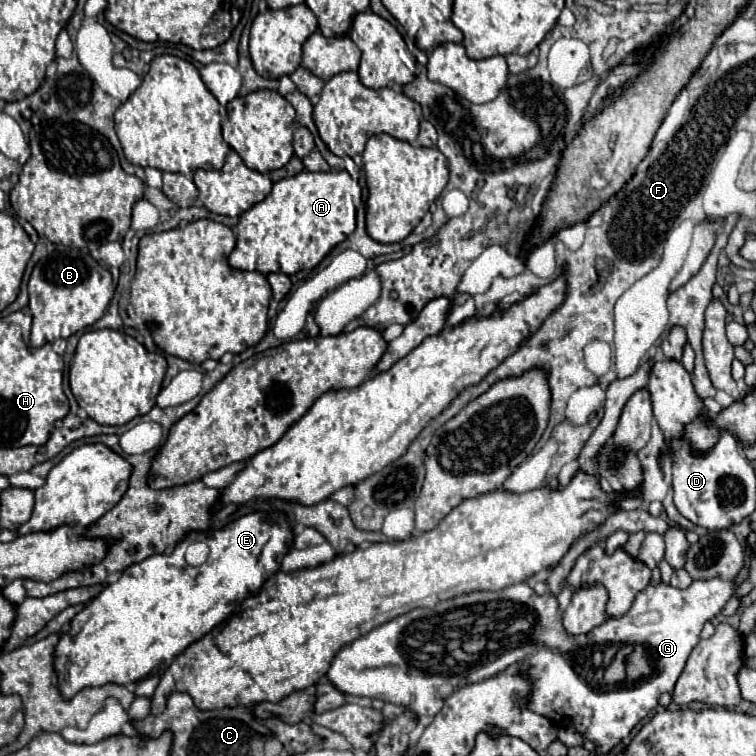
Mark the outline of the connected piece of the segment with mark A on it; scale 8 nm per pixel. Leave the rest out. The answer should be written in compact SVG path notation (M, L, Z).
M346 170L332 172L300 172L292 178L284 178L274 184L272 192L250 210L240 214L238 236L232 254L228 256L228 264L238 270L256 270L262 274L282 272L296 274L300 270L312 270L320 264L320 260L348 234L356 228L356 214L363 205L362 190L357 180L354 180Z

